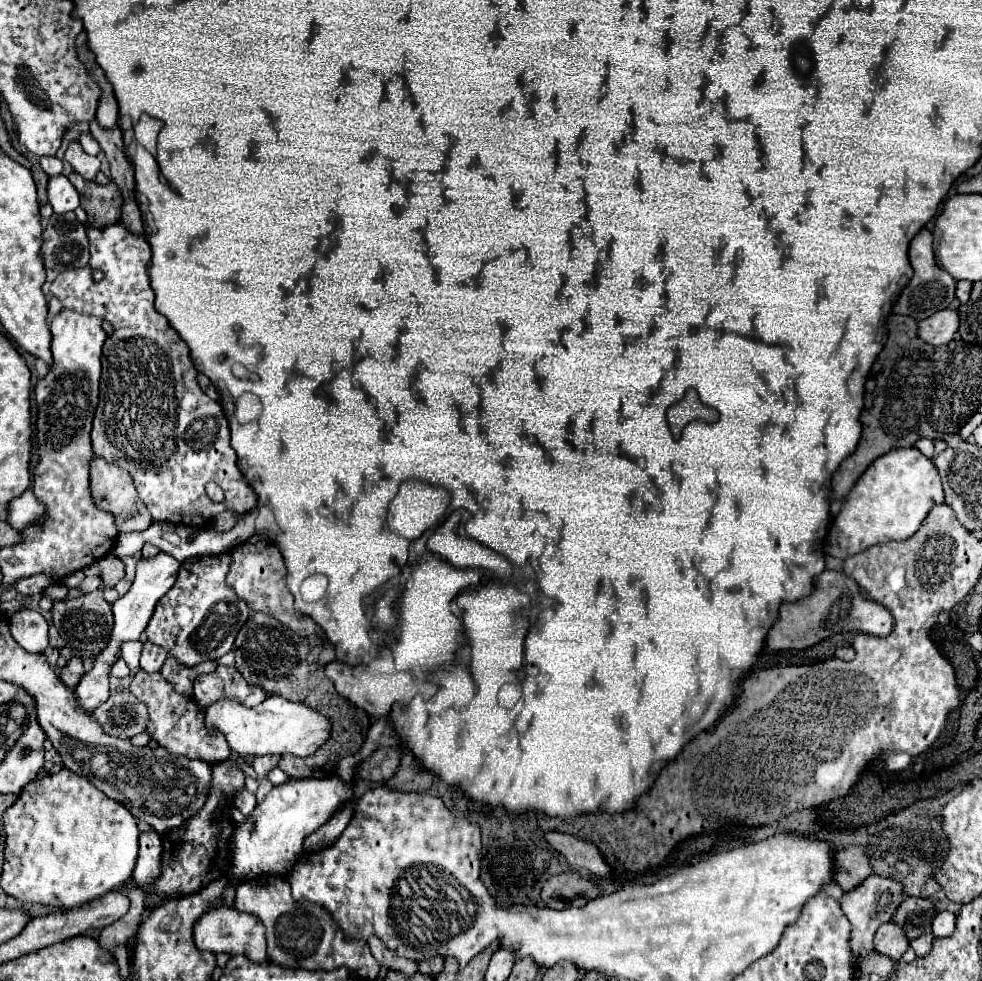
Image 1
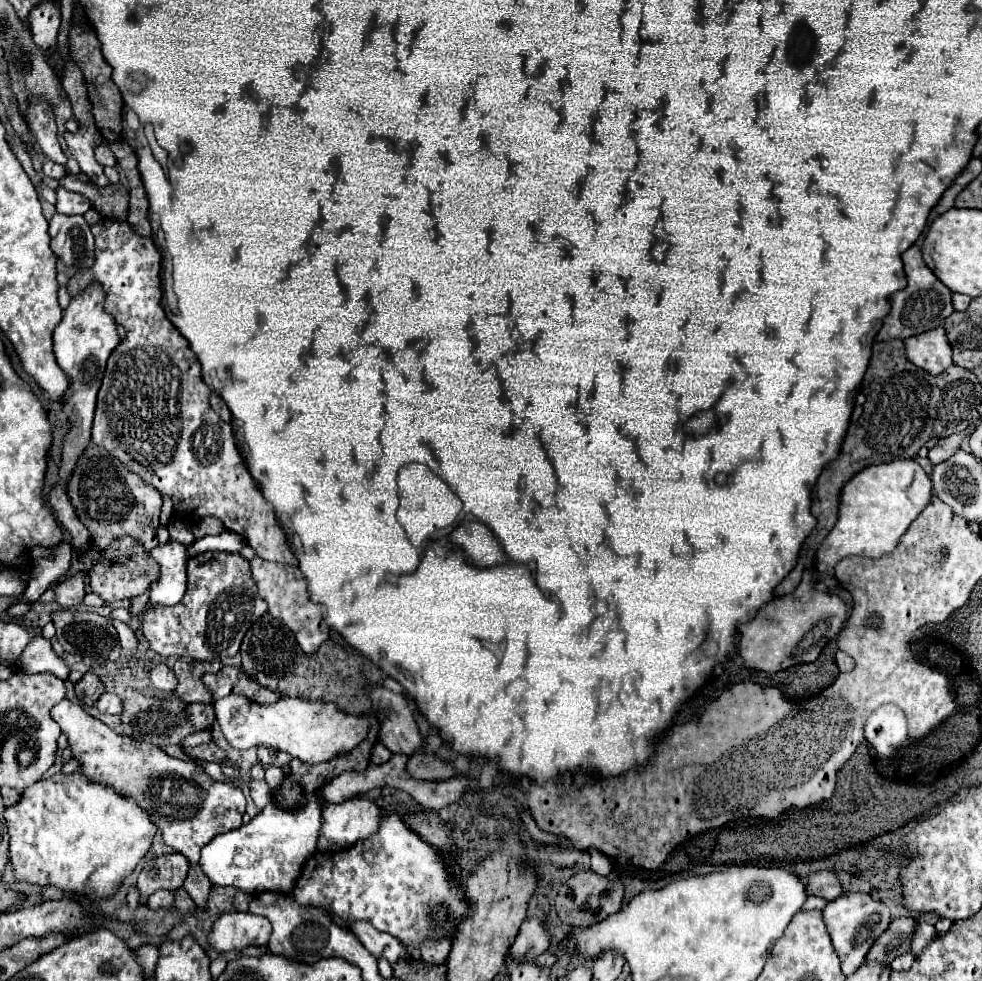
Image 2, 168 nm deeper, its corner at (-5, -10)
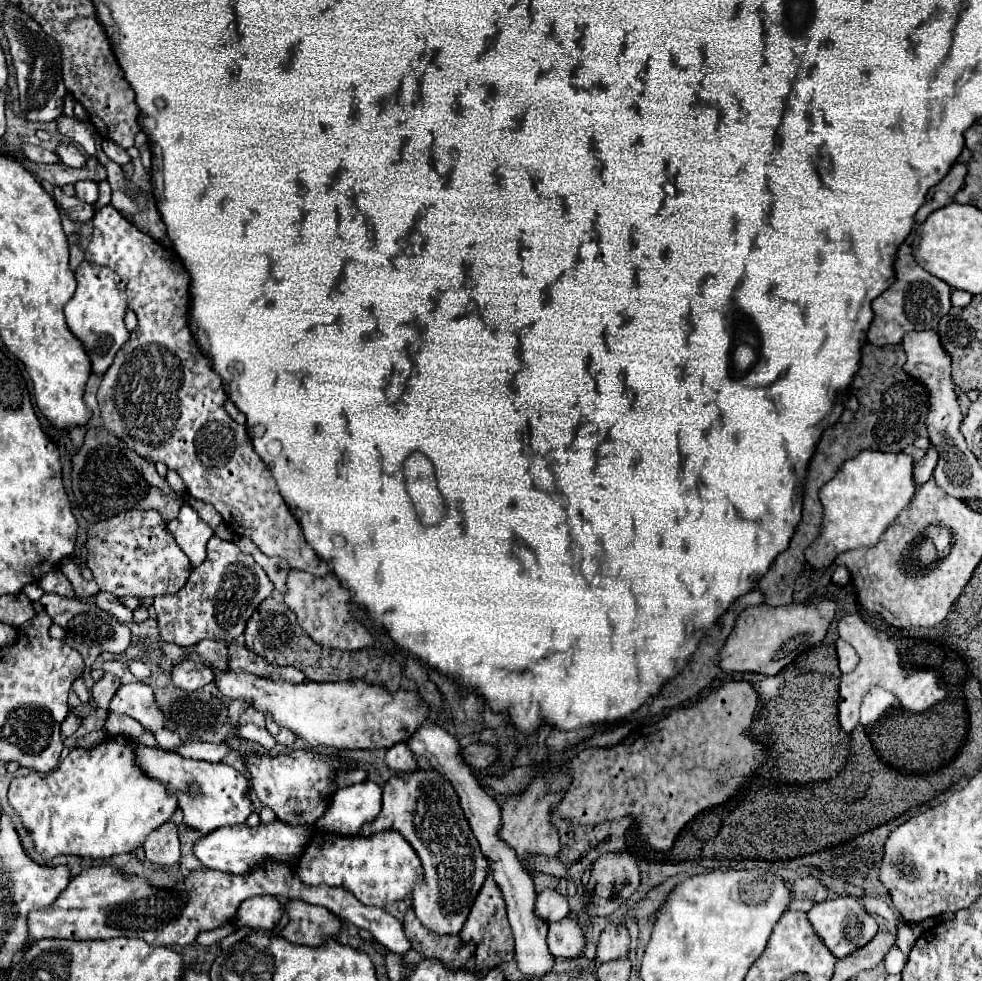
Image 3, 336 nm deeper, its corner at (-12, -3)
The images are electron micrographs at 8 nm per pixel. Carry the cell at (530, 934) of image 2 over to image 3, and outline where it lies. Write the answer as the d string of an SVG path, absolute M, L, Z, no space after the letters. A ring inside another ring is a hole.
M546 888L538 894L538 914L546 920L546 922L554 922L554 920L562 920L568 916L570 912L570 904L568 900L558 894L554 888Z

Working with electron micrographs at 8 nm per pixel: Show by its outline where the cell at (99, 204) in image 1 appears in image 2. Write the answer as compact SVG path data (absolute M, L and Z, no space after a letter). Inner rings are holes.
M65 175L61 179L61 185L65 189L69 189L69 191L77 191L77 193L85 195L91 201L91 205L99 211L101 217L127 221L129 193L121 183L107 185L107 187L99 189L87 175L85 175L85 181L81 177L77 177L77 175ZM113 191L117 191L117 195Z

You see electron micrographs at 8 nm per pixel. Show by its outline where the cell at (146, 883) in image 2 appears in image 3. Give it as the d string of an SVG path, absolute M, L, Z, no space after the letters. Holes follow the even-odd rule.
M168 820L160 828L156 828L144 842L146 858L154 864L172 866L180 860L180 840L178 840L178 824Z

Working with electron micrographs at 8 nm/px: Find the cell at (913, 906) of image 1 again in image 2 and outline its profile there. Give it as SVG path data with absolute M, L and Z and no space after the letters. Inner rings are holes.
M895 917L887 927L887 931L871 947L867 961L891 963L895 957L909 953L915 927L917 927L917 921L913 917Z

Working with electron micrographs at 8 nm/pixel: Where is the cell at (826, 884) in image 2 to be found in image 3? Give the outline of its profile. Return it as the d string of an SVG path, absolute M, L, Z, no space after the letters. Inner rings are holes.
M800 878L790 884L792 898L796 900L810 900L810 902L824 902L828 898L828 890L816 878Z

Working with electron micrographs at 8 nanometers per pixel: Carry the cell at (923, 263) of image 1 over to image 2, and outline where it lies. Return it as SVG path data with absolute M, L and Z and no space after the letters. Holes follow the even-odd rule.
M913 245L905 251L903 263L905 263L905 273L907 273L907 287L903 291L897 291L895 295L891 295L891 311L883 319L883 327L875 337L877 341L885 341L885 339L893 339L893 337L907 339L907 337L925 333L929 329L935 329L935 327L943 325L945 317L949 317L955 311L953 301L951 301L953 293L925 265L919 245Z

